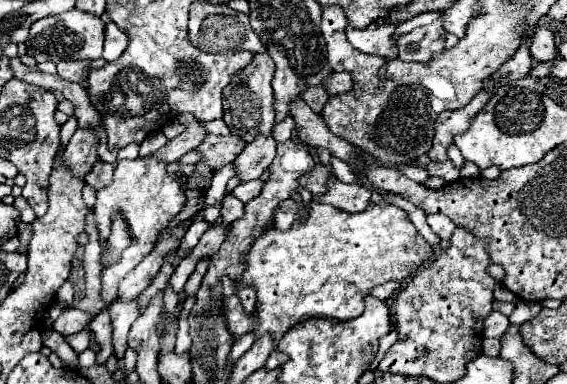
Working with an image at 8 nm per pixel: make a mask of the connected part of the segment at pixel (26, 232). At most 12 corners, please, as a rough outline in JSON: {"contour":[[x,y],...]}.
{"contour":[[17,220],[18,237],[23,246],[16,252],[26,253],[31,240],[32,224]]}

